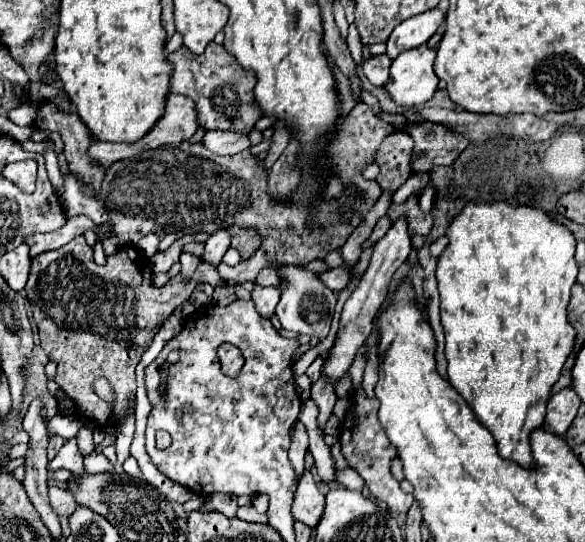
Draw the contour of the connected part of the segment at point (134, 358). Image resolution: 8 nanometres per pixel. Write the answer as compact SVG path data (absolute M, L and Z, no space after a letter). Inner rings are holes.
M75 237L67 245L55 251L45 251L37 257L33 257L31 265L31 279L27 281L25 293L31 301L33 319L39 329L41 347L47 353L49 361L55 361L57 367L57 383L63 389L63 393L75 403L79 409L79 415L97 427L109 427L109 425L123 425L127 417L133 413L133 405L129 403L131 397L135 397L135 367L141 361L141 355L151 345L155 333L159 331L159 325L181 305L189 299L193 287L199 283L209 283L213 287L225 287L225 279L217 273L215 267L207 267L201 263L197 267L197 279L183 281L181 275L169 279L161 289L153 287L151 283L151 267L147 257L143 257L135 247L121 247L117 253L107 255L107 261L103 265L97 265L93 259L93 247L87 245L83 237ZM105 377L113 387L113 401L105 401L95 393L95 381Z

